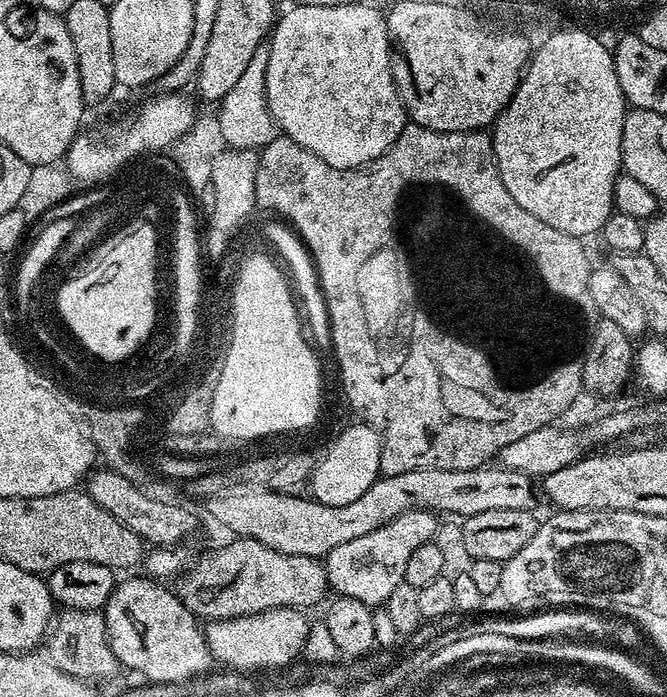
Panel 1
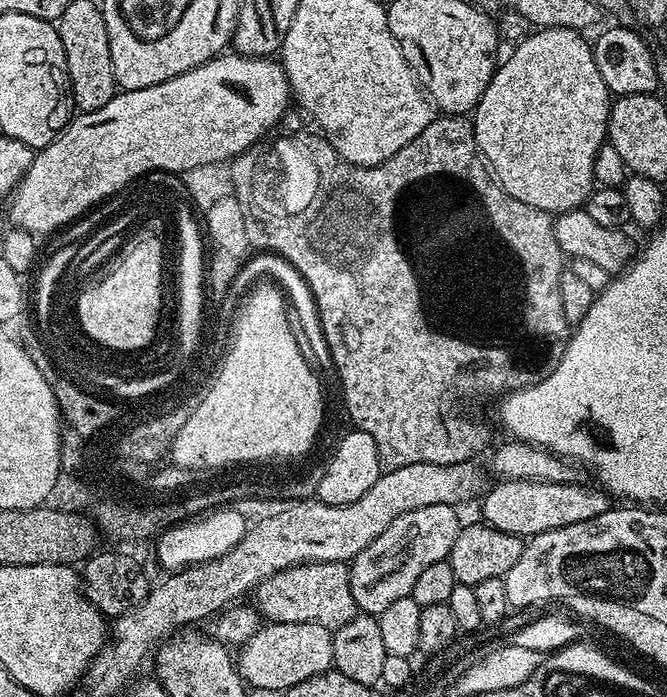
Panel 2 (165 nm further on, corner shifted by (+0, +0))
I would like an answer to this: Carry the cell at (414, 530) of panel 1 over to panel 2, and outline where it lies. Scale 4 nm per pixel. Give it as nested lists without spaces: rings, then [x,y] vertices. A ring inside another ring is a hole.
[[[450,504],[410,510],[394,518],[394,522],[390,522],[390,526],[386,526],[386,530],[382,530],[382,534],[378,534],[378,538],[366,546],[366,550],[359,552],[350,561],[350,590],[354,593],[354,602],[361,613],[379,617],[386,606],[398,602],[398,598],[412,595],[414,582],[422,570],[426,570],[426,566],[447,560],[450,550],[454,550],[454,542],[458,542],[462,527],[462,519],[456,512],[459,511]]]

